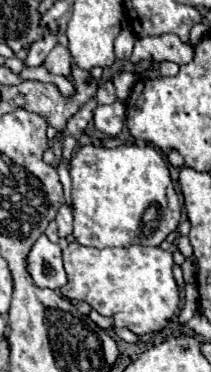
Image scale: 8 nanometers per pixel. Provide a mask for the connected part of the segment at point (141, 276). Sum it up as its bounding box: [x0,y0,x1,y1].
[60,244,178,334]

